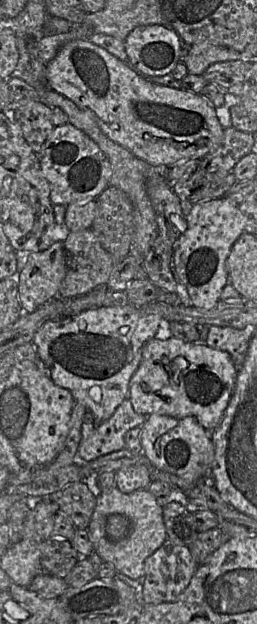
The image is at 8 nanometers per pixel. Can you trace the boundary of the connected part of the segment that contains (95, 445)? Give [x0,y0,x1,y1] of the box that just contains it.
[78,397,146,462]

